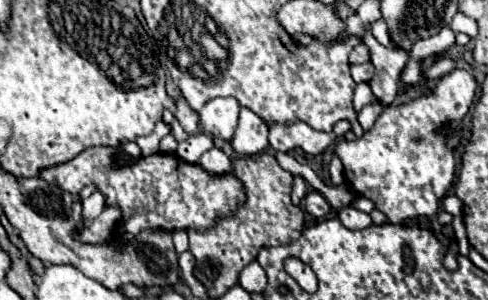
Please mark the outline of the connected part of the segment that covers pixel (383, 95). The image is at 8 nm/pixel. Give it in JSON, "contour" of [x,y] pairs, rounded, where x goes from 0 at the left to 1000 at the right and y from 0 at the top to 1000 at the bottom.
{"contour":[[[756,100],[748,107],[748,133],[744,147],[756,160],[760,173],[760,207],[768,220],[768,253],[760,267],[760,300],[768,313],[768,327],[781,347],[801,347],[814,320],[814,260],[818,260],[818,233],[834,213],[842,173],[838,167],[797,167],[789,153],[781,153],[764,113],[756,113]]]}

